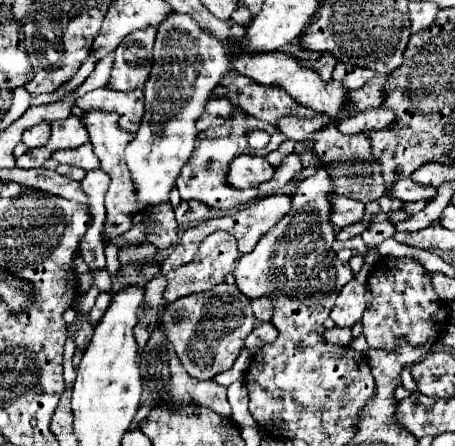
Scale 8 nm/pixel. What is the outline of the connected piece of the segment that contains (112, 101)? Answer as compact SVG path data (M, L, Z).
M106 86L96 88L82 98L76 100L82 110L104 110L104 112L118 112L120 114L120 128L134 132L144 114L144 94L142 90L118 92L108 90Z

